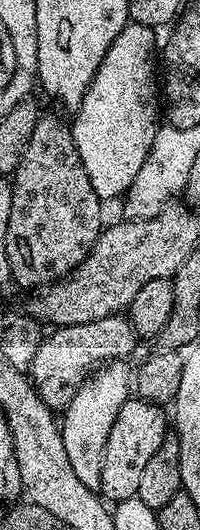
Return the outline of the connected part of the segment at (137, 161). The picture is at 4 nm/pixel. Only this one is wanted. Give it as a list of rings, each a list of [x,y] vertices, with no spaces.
[[[127,23],[121,30],[121,34],[117,34],[117,38],[113,38],[113,46],[109,46],[109,50],[105,54],[105,58],[101,62],[101,66],[97,66],[97,74],[93,74],[89,90],[85,94],[85,98],[79,103],[77,111],[74,113],[75,120],[70,121],[71,133],[77,142],[77,150],[81,154],[81,162],[85,166],[85,174],[89,174],[89,182],[93,182],[93,190],[97,190],[99,199],[104,202],[110,200],[118,201],[131,188],[133,178],[137,178],[137,170],[141,170],[145,158],[149,154],[149,150],[153,146],[153,138],[157,134],[157,130],[161,126],[161,76],[157,71],[155,73],[155,60],[157,64],[157,44],[155,48],[156,29],[149,26],[141,26],[140,24]]]

